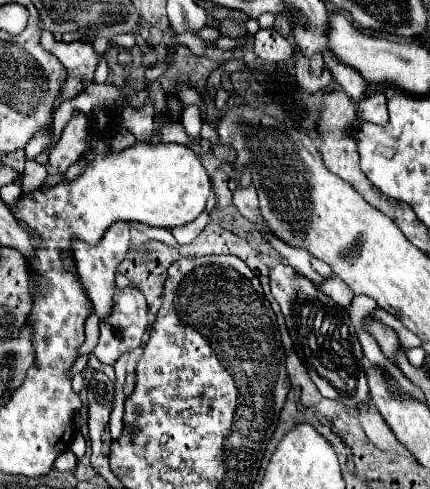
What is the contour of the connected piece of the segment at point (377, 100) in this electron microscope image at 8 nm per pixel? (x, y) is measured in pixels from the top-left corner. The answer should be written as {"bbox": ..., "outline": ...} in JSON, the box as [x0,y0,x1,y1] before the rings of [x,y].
{"bbox":[356,93,388,125],"outline":[[[376,93],[376,95],[364,97],[358,103],[356,115],[360,119],[364,119],[364,121],[370,121],[370,123],[376,123],[376,125],[384,125],[388,121],[388,109],[386,109],[384,95],[382,93]]]}

